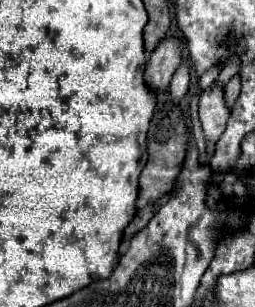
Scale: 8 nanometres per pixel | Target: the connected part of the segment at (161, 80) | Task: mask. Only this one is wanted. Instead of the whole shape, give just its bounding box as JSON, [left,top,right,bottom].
[146,37,184,91]

